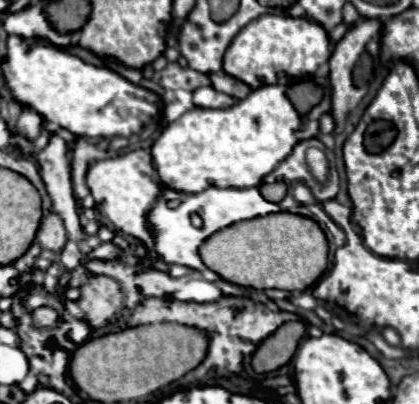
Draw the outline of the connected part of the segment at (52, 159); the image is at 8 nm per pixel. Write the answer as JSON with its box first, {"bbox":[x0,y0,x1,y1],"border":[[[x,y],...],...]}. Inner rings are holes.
{"bbox":[37,134,85,244],"border":[[[53,134],[49,144],[37,154],[37,162],[41,168],[47,194],[53,200],[53,210],[63,218],[69,240],[77,244],[83,242],[85,234],[79,224],[77,202],[71,186],[71,162],[67,142],[59,134]]]}

